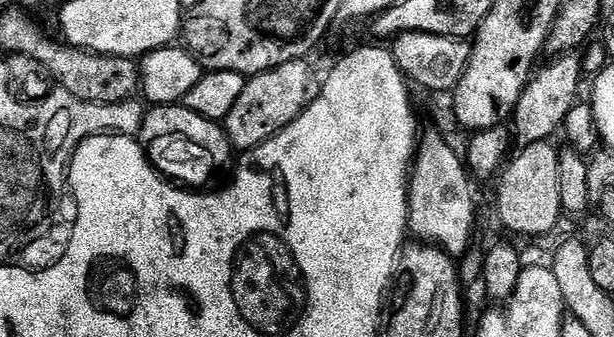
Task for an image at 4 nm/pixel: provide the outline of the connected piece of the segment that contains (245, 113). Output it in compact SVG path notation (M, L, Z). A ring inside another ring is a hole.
M295 60L270 72L254 74L248 80L244 93L223 122L233 147L245 150L280 133L300 117L311 101L309 89L313 83L313 73L309 64L308 60Z

